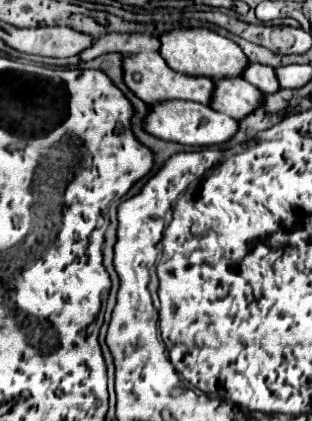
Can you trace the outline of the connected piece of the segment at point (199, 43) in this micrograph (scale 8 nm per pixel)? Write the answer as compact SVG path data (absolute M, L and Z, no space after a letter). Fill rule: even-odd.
M180 29L168 31L160 37L160 55L178 73L202 75L210 79L218 77L242 77L244 69L250 65L244 51L230 39L210 31L210 29Z

